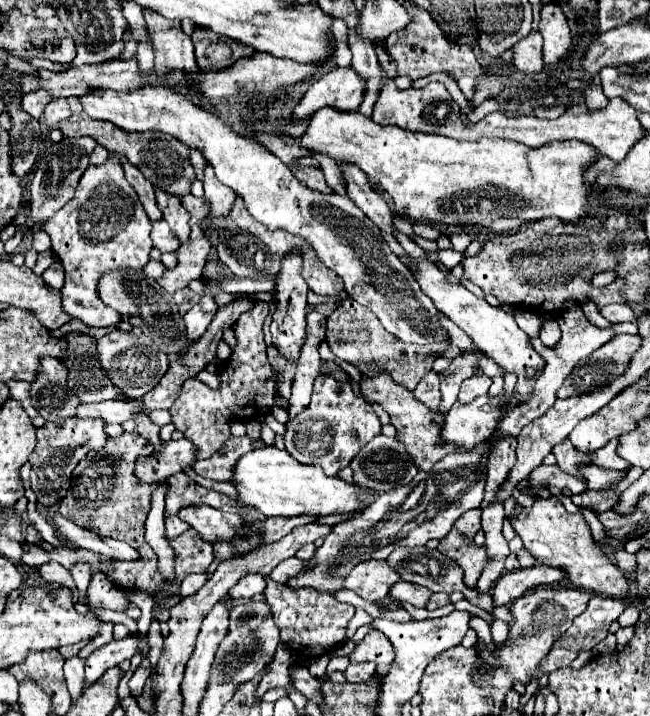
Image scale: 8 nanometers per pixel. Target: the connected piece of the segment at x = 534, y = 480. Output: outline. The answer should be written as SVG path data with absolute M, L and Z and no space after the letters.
M540 465L540 467L536 467L536 469L532 471L532 475L530 475L530 485L532 485L532 487L554 485L554 487L558 487L558 489L568 487L574 495L584 493L584 491L588 489L584 481L580 481L580 479L574 477L574 475L564 473L558 465L550 465L550 467L548 467L548 465Z

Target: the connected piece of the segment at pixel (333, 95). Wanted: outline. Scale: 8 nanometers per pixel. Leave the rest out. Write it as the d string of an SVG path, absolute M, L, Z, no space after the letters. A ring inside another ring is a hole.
M334 69L330 73L326 73L322 79L314 81L306 95L298 101L298 105L292 109L292 113L284 119L284 123L280 125L280 135L282 137L292 137L292 139L300 139L306 133L308 127L308 119L322 107L332 107L336 111L356 111L360 101L364 97L364 81L360 81L360 77L356 77L356 73L352 73L352 69Z

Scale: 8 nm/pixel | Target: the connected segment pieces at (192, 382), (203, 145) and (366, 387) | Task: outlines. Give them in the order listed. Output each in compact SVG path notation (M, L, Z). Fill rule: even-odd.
M256 303L250 311L242 313L240 319L234 323L236 347L232 357L224 361L220 367L218 389L211 389L192 377L182 385L182 391L170 409L174 427L194 443L198 459L212 457L224 445L224 441L232 437L230 423L234 419L246 421L268 413L272 407L282 407L282 409L290 407L288 399L280 397L276 389L276 373L272 371L266 359L266 343L262 333L262 323L266 315L268 315L268 303Z
M138 89L134 93L96 91L80 97L84 111L102 121L110 121L124 131L160 131L182 141L190 149L198 149L214 167L216 177L240 195L250 215L270 229L284 229L300 235L316 251L324 267L332 269L342 281L346 293L360 305L368 307L384 325L404 343L428 345L436 341L450 341L448 331L442 329L438 309L420 293L412 273L384 243L380 229L358 209L348 197L336 193L324 195L308 189L294 173L266 147L252 139L234 133L216 113L204 111L186 97L170 89Z
M382 371L376 377L368 377L362 373L360 379L360 397L366 403L378 403L382 409L390 415L390 423L396 427L396 439L406 447L406 453L412 457L414 465L422 471L430 471L436 461L440 461L444 455L454 453L456 445L442 445L440 443L440 425L444 421L442 413L428 413L420 401L414 399L412 391L394 383L392 377Z

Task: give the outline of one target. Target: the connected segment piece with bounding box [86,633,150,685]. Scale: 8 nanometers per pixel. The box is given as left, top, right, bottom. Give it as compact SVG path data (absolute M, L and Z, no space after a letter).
M130 633L122 641L112 641L100 649L96 649L88 659L86 659L86 685L96 681L100 673L104 673L110 667L120 665L122 661L130 661L136 653L142 653L142 657L148 657L148 639L140 639L138 633Z

